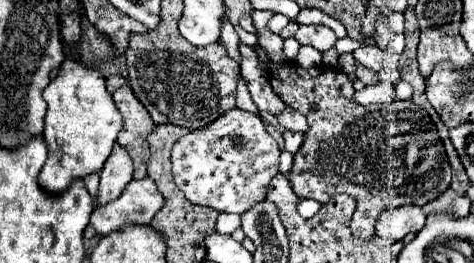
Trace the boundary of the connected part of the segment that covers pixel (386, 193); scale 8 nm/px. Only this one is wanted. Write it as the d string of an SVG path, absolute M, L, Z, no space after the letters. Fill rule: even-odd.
M257 45L255 47L259 61L263 61L267 65L269 71L269 83L273 87L273 91L293 109L297 109L299 113L303 113L307 117L309 123L309 131L303 133L303 145L299 147L299 151L295 153L293 159L293 167L289 171L289 179L291 185L295 189L295 193L301 199L313 199L319 201L321 205L329 203L329 199L337 193L347 193L357 201L357 209L355 215L351 219L351 233L361 239L361 241L369 241L375 235L375 221L381 215L383 209L387 207L397 207L397 205L425 205L433 199L437 199L451 183L451 165L447 161L445 155L445 147L443 141L437 133L435 125L429 125L427 129L419 129L413 133L405 133L405 135L395 135L393 133L393 125L399 125L401 121L415 121L415 119L429 119L427 111L421 109L419 105L415 105L413 101L409 101L409 107L403 111L399 107L395 107L395 103L387 103L387 105L377 105L377 107L359 107L353 103L353 83L349 81L349 77L341 71L337 71L335 67L311 67L311 69L303 69L299 65L275 65L267 53Z

